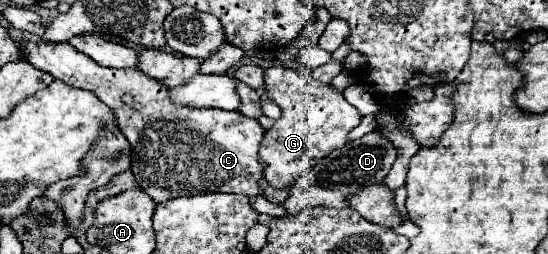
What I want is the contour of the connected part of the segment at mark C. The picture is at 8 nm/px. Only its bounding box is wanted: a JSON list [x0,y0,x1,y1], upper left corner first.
[23,41,267,203]

